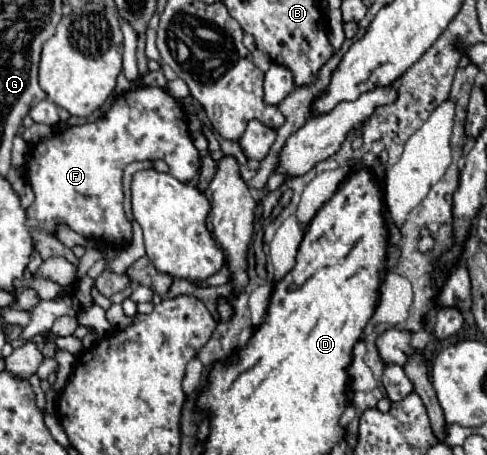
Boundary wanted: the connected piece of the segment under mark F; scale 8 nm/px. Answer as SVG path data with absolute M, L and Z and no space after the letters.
M140 86L134 92L118 96L112 108L98 118L82 126L70 126L64 132L56 132L52 138L46 138L34 144L32 154L26 164L26 178L36 194L34 202L28 206L26 216L38 222L38 228L54 234L58 224L66 224L70 230L82 234L84 238L106 240L110 244L122 246L132 240L132 226L124 214L124 188L122 172L126 164L136 160L164 160L170 166L170 174L180 182L190 182L200 168L200 154L192 142L188 130L188 118L184 108L176 98L172 98L164 88Z

